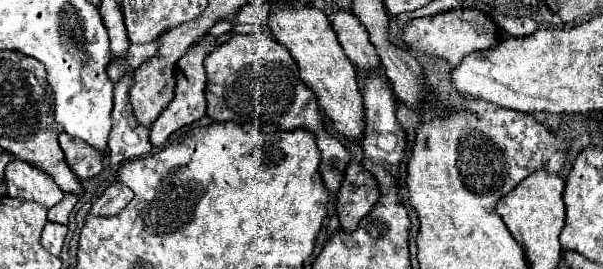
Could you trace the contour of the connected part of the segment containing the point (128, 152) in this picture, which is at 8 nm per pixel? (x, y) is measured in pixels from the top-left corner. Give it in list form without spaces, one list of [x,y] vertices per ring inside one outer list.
[[[125,73],[117,83],[115,83],[115,97],[113,97],[113,129],[109,133],[109,163],[117,165],[125,159],[137,159],[153,151],[149,137],[147,137],[147,127],[139,125],[135,121],[131,103],[129,103],[129,73]]]

